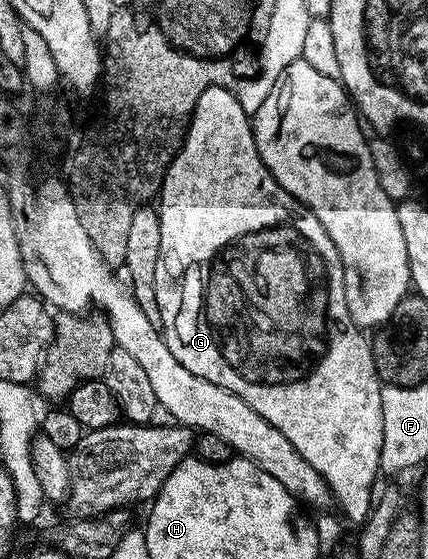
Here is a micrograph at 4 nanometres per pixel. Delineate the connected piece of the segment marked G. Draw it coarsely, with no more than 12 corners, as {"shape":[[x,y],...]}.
{"shape":[[222,85],[162,180],[168,351],[365,522],[383,382]]}

